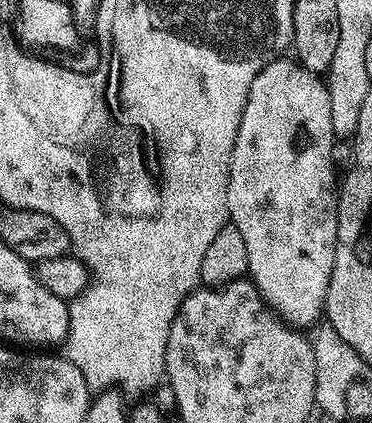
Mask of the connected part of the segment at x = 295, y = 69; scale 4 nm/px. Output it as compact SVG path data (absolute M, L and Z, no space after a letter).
M286 57L275 58L274 62L270 63L250 86L248 101L246 102L246 108L242 114L241 127L238 130L238 137L236 139L236 145L234 146L234 156L230 162L230 184L228 185L228 209L230 210L229 222L236 229L240 229L240 237L244 237L244 246L248 248L248 275L252 280L255 289L261 293L266 306L269 307L279 319L289 324L289 326L295 329L306 329L306 326L308 326L309 323L312 323L312 325L317 324L319 320L323 318L328 285L330 284L330 278L332 277L332 271L334 269L334 250L338 244L338 196L340 191L336 186L336 179L334 183L334 143L336 144L336 136L332 129L332 101L328 97L328 89L326 88L325 82L323 82L319 76L313 75L308 69L304 69L302 64L295 61L293 58L290 58L291 60L282 58Z

